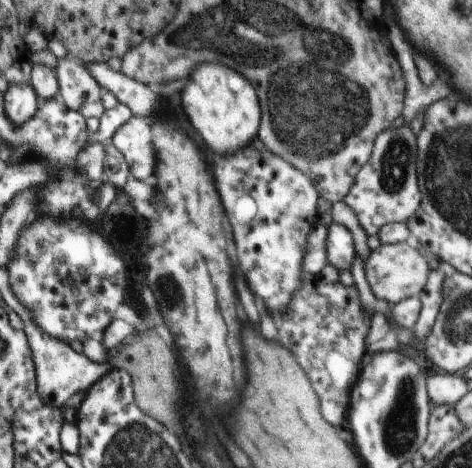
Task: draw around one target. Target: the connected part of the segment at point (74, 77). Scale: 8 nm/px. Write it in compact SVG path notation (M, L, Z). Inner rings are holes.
M66 57L58 59L54 70L60 82L58 98L65 107L79 111L83 116L100 119L104 115L102 89L84 64L75 63Z

